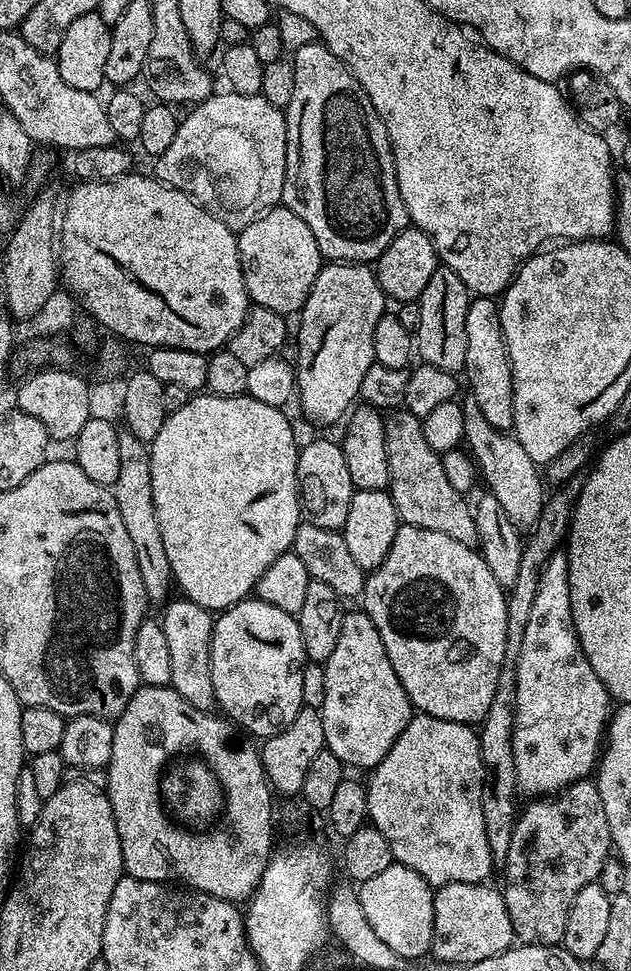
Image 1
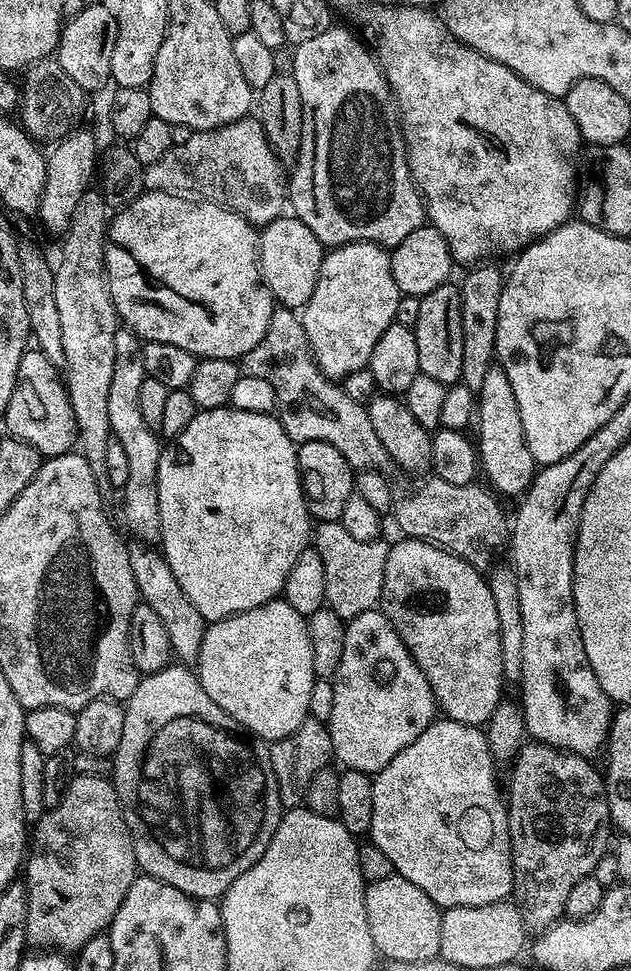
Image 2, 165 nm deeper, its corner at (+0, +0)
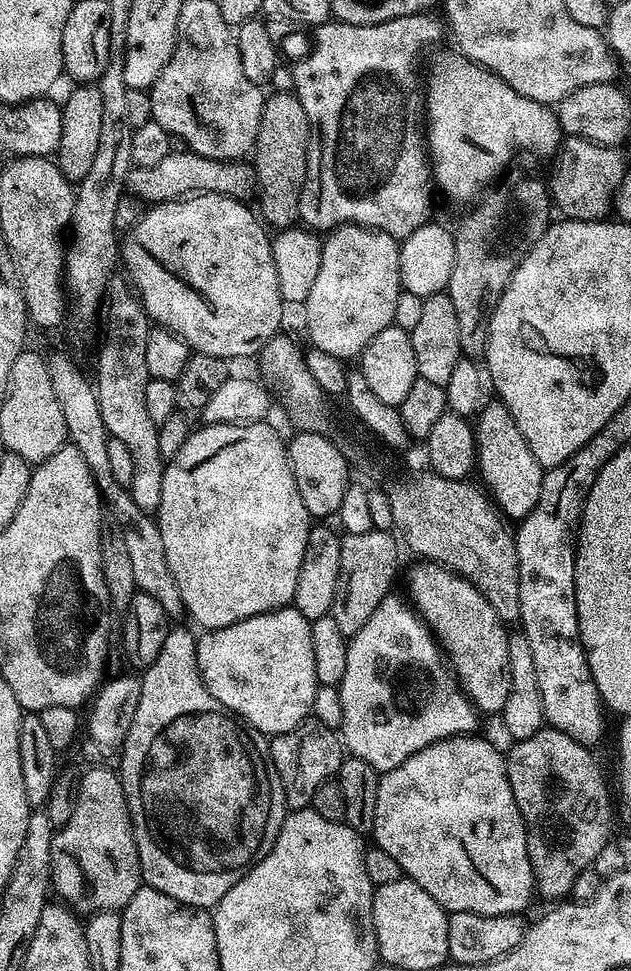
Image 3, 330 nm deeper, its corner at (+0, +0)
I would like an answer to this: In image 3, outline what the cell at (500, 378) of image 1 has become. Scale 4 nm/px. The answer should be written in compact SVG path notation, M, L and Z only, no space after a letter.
M485 403L484 408L475 417L474 431L475 463L478 465L481 478L488 483L487 491L491 499L509 521L525 520L534 510L534 506L538 506L538 494L542 494L545 469L540 467L534 454L530 454L530 446L526 446L526 438L522 438L518 422L514 422L510 410L506 410L504 404Z

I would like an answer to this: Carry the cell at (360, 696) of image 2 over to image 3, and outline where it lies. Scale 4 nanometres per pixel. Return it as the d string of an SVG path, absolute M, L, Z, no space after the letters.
M395 594L382 598L362 630L358 630L348 640L346 674L342 674L342 682L338 686L341 716L338 732L342 737L343 747L351 755L369 763L379 774L402 766L406 758L418 754L418 750L434 742L477 731L477 709L456 672L450 667L429 625L421 619L417 609L409 601L408 604Z

